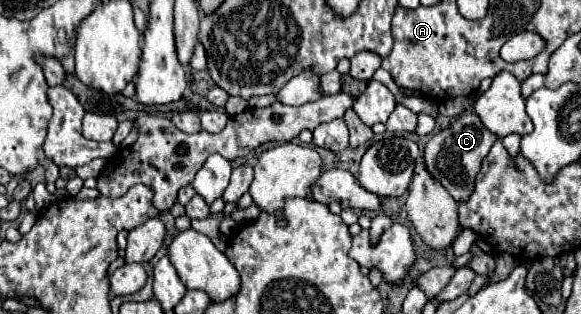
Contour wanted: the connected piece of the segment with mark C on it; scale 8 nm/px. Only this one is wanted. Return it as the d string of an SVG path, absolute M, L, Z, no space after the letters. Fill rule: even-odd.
M463 113L451 127L433 135L425 147L425 167L455 201L467 201L475 189L475 175L497 137L489 133L475 113Z

